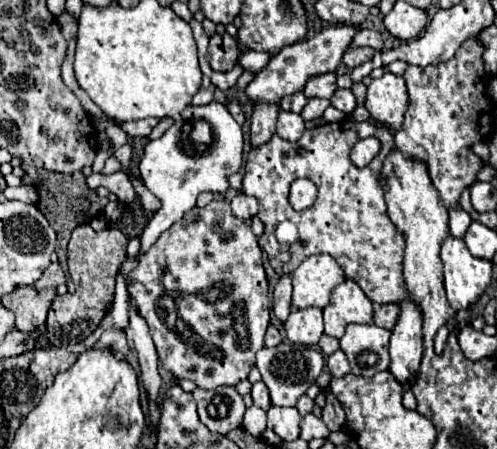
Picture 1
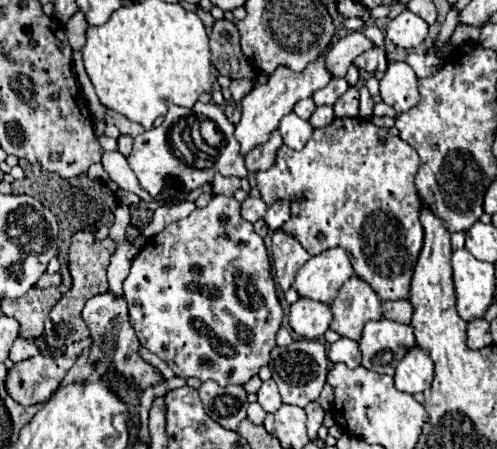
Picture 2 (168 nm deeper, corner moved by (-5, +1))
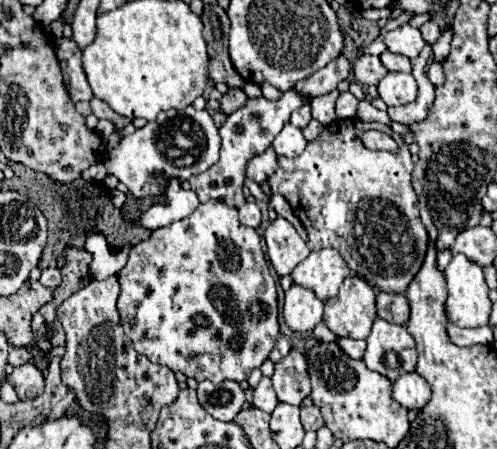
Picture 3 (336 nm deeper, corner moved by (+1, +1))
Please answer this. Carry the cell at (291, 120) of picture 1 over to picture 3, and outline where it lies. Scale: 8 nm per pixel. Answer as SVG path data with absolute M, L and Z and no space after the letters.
M285 124L283 130L273 140L273 150L277 152L277 156L287 156L287 158L299 156L305 150L305 146L307 140L303 138L303 132L291 124Z

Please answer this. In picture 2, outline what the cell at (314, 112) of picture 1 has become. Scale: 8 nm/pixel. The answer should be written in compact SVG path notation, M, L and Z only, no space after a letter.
M317 106L315 112L313 112L313 116L309 118L309 124L313 128L323 128L323 126L331 124L333 118L335 118L333 116L333 106Z

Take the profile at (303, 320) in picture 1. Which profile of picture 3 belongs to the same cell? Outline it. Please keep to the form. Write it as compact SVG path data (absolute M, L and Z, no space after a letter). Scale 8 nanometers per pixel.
M293 284L285 292L283 318L295 332L313 330L313 326L323 320L323 302L315 296L313 290Z

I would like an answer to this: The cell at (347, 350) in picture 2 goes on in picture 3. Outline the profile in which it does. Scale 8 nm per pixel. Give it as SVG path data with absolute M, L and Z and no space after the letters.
M339 338L337 340L339 342L339 346L343 348L343 352L347 354L347 356L351 356L351 358L363 358L363 354L365 354L365 348L367 348L367 342L365 340L353 340L353 338Z

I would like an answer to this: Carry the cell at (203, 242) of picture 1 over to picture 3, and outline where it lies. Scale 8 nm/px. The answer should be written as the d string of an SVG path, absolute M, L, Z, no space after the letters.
M209 200L205 204L199 204L195 208L195 212L191 216L187 216L185 220L173 222L165 228L159 228L147 240L133 246L131 252L129 252L129 260L127 260L125 268L117 274L117 278L119 278L119 284L121 284L121 294L119 294L119 300L117 300L117 308L119 308L119 314L121 314L123 330L131 338L133 348L139 354L147 356L151 362L167 366L173 372L183 372L187 378L195 378L197 382L213 380L215 384L219 384L223 380L235 380L235 382L247 380L251 370L259 368L267 360L269 352L275 348L277 338L281 336L279 334L279 318L277 318L277 286L275 286L275 278L271 276L271 270L267 266L265 254L263 254L263 248L261 248L261 238L253 228L243 226L237 218L237 208L231 208L225 202Z

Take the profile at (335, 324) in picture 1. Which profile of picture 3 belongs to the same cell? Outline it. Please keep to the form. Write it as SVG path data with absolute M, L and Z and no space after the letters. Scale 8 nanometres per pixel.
M351 276L347 278L337 296L329 298L325 302L325 312L323 312L323 322L327 324L327 328L337 336L337 338L367 338L371 332L371 324L375 320L375 290L361 278Z

